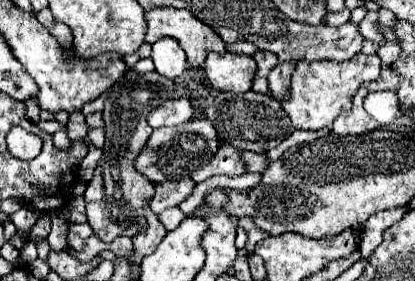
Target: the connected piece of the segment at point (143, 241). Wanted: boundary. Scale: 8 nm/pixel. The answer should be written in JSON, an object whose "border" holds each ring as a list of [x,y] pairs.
{"border":[[[147,202],[143,208],[145,208],[145,218],[147,218],[147,228],[133,238],[135,254],[133,254],[131,260],[137,262],[137,264],[141,264],[141,258],[143,258],[145,254],[151,254],[151,252],[159,246],[161,238],[165,238],[165,234],[167,234],[165,226],[161,226],[159,216],[151,210],[149,202]]]}

